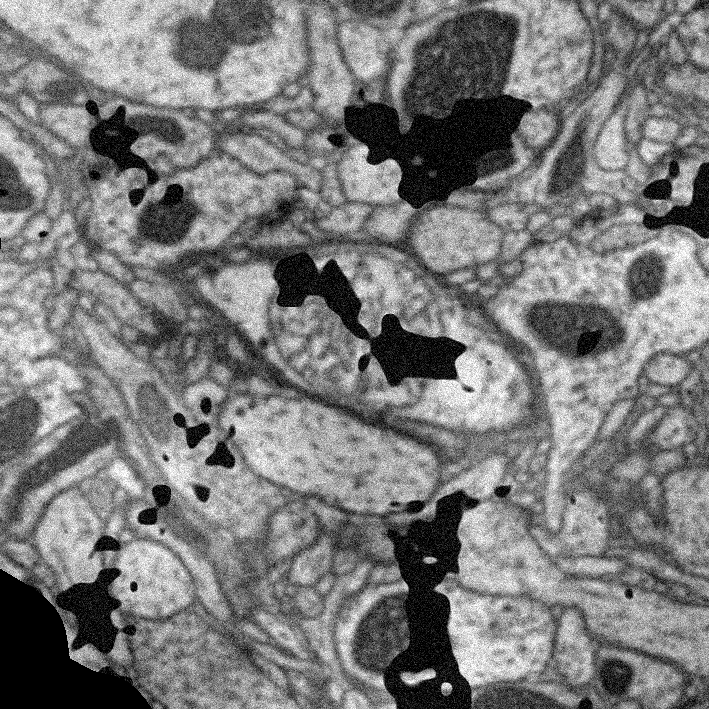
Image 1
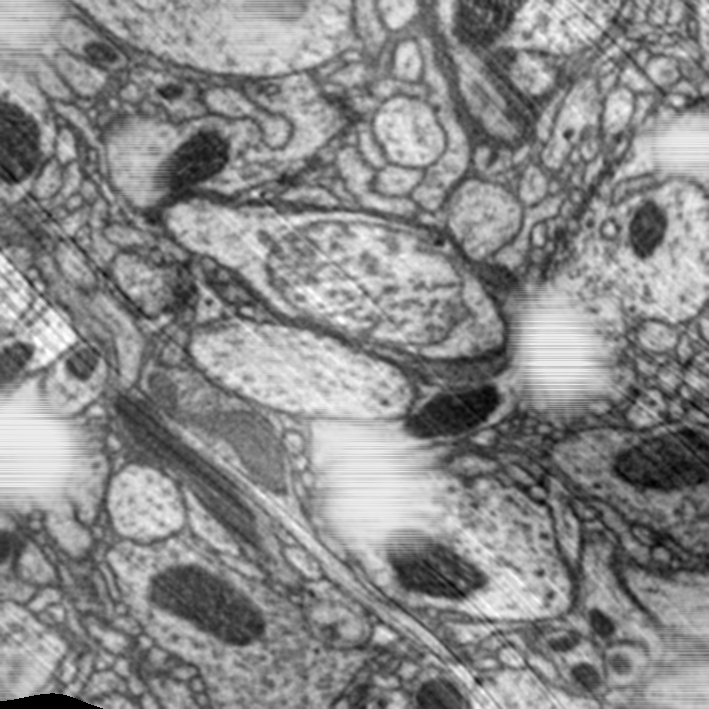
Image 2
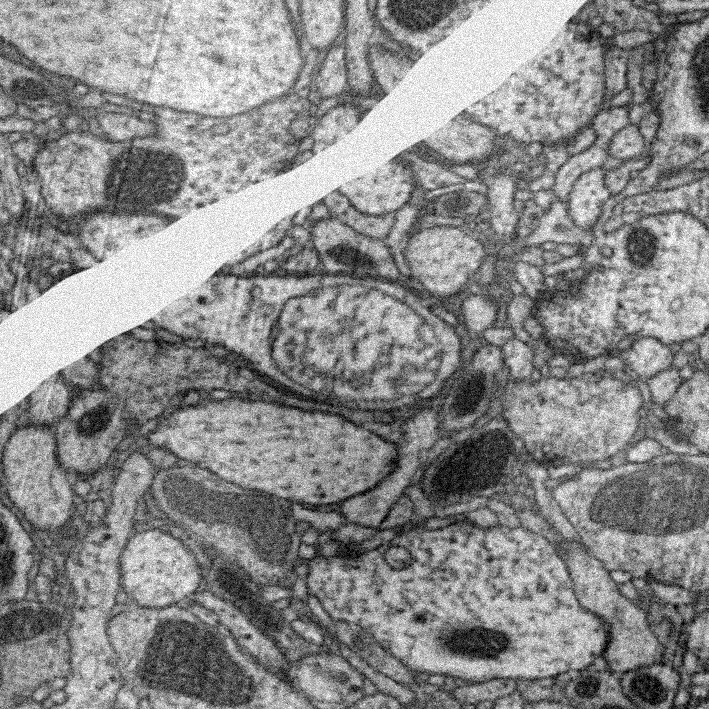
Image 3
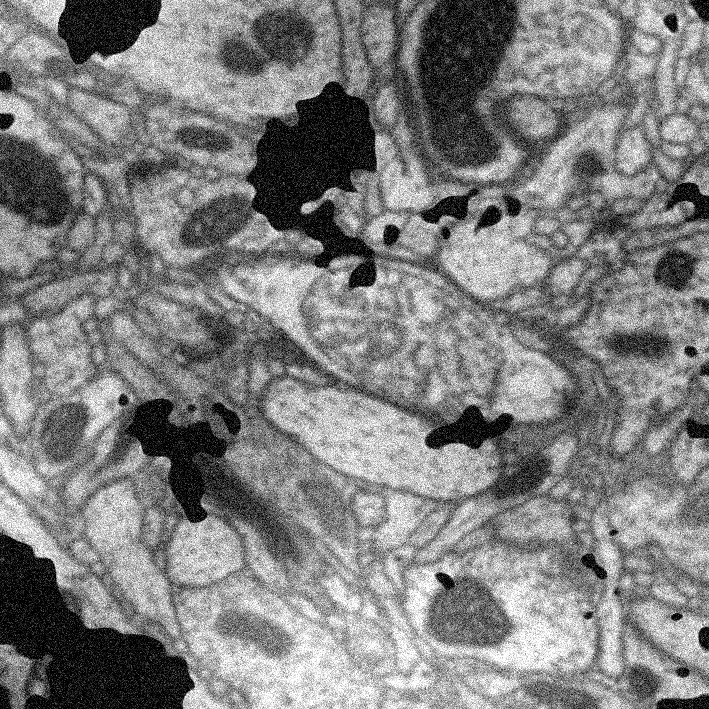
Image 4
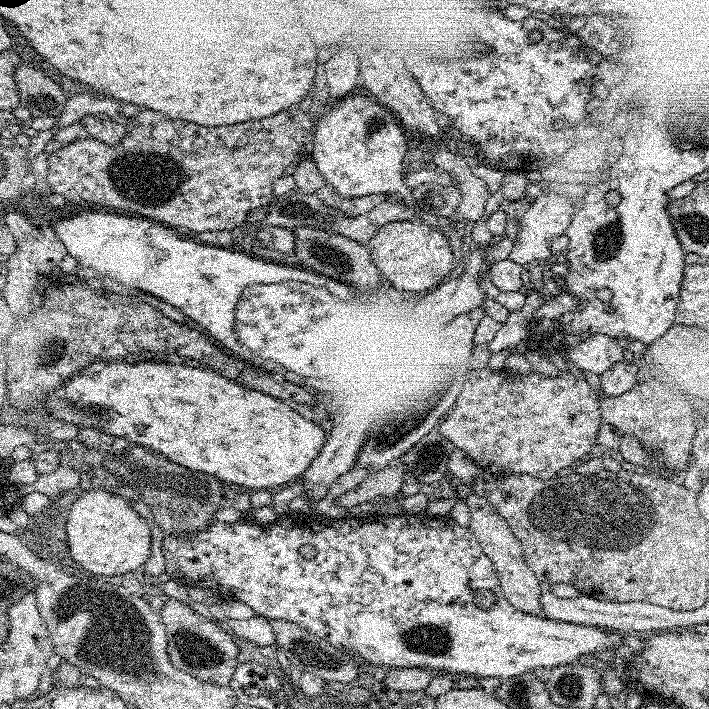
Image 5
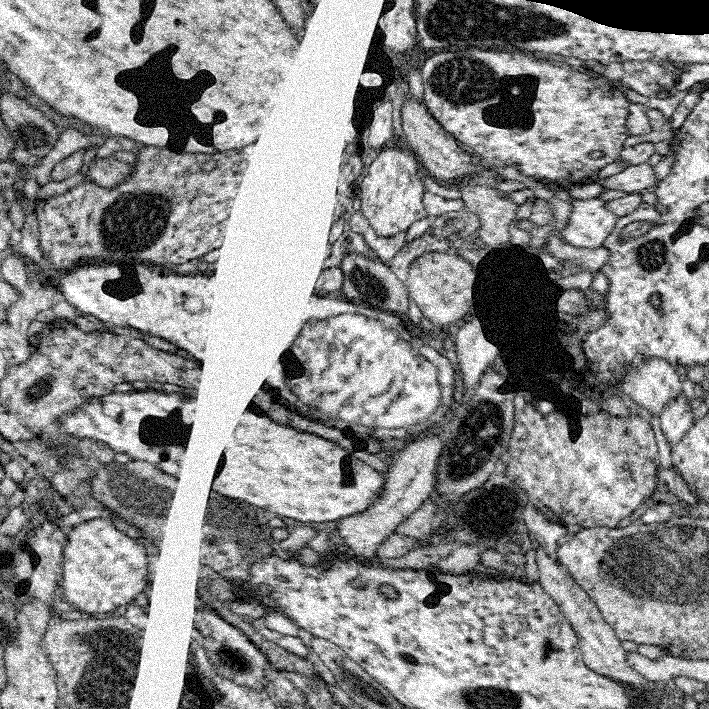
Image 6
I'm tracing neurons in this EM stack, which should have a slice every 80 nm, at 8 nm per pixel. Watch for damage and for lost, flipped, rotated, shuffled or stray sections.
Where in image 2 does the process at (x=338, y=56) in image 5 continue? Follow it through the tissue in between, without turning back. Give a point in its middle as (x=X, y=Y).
(x=407, y=62)

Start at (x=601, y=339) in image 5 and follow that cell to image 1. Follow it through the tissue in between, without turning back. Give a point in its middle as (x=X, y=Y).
(x=665, y=369)

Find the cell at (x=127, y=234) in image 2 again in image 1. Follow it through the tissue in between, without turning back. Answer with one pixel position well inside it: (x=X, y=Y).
(x=165, y=296)

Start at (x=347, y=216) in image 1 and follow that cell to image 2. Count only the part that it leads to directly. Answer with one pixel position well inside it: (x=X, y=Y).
(x=394, y=180)

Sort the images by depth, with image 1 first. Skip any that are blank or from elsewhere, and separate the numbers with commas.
1, 4, 2, 3, 6, 5

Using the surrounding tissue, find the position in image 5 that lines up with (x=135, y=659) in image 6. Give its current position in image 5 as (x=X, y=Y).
(x=134, y=632)

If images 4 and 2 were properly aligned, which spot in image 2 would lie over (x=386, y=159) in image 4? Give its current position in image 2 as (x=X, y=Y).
(x=420, y=130)

